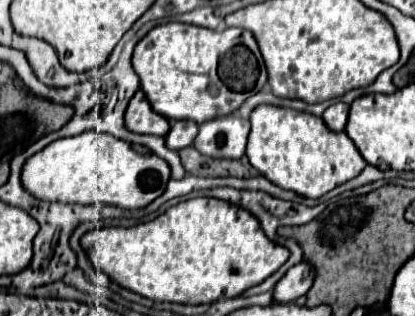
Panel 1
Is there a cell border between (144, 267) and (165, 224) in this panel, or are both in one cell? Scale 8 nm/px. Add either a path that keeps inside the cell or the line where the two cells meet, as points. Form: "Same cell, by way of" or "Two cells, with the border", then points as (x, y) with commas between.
Same cell, by way of (158, 247)

